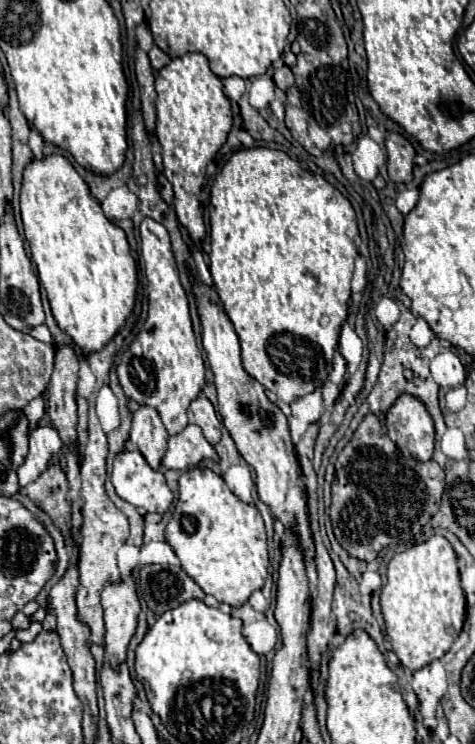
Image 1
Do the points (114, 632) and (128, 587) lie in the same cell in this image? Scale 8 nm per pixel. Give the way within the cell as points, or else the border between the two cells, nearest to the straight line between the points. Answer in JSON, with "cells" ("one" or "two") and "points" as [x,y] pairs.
{"cells":"one","points":[[121,610]]}

